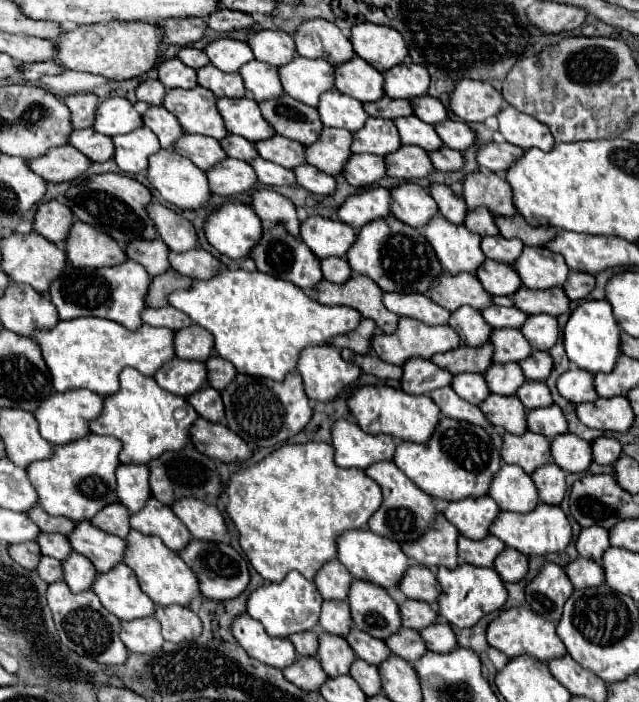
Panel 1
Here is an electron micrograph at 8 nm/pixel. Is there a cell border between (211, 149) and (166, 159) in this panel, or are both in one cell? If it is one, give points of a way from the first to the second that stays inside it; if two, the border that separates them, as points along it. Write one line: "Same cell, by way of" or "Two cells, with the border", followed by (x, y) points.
Two cells, with the border (174, 149), (177, 154), (189, 158), (195, 166), (198, 166), (207, 173)

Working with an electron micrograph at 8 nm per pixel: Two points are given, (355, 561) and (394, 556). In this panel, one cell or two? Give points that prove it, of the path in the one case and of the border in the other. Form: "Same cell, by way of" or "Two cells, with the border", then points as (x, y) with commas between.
Same cell, by way of (374, 565)

